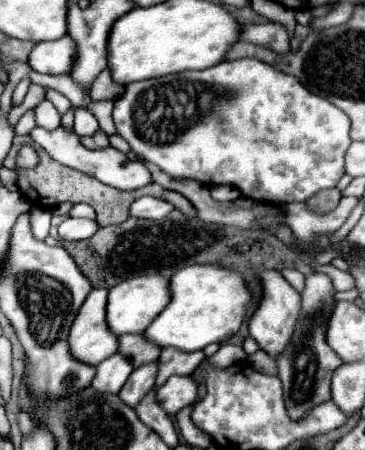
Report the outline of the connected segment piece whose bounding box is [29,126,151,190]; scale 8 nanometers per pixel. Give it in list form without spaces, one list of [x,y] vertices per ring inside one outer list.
[[[59,126],[55,132],[49,132],[45,128],[33,128],[29,132],[29,136],[33,138],[33,142],[37,142],[41,148],[45,148],[49,152],[49,156],[55,158],[57,162],[61,162],[69,168],[75,168],[83,174],[89,174],[89,176],[97,178],[99,182],[103,182],[107,186],[113,186],[113,188],[119,188],[119,190],[135,190],[135,188],[141,188],[141,186],[151,182],[151,172],[145,168],[143,162],[129,160],[123,152],[115,150],[113,146],[89,150],[79,142],[79,136],[75,132],[65,130],[63,126]]]

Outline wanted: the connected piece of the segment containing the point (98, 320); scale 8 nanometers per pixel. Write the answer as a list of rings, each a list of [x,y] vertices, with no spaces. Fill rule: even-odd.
[[[95,288],[85,298],[69,328],[69,352],[75,360],[97,366],[101,360],[115,354],[117,336],[105,324],[107,288]]]

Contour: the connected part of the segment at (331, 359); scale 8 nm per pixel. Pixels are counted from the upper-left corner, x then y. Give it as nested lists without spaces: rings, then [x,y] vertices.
[[[313,272],[305,278],[305,288],[301,292],[301,314],[293,332],[293,338],[289,346],[275,356],[279,378],[283,382],[285,392],[285,404],[289,410],[289,416],[293,420],[299,420],[305,412],[309,412],[315,404],[321,404],[323,400],[329,400],[329,388],[331,388],[331,372],[341,364],[339,356],[335,356],[333,348],[327,346],[327,322],[335,308],[335,288],[327,274]]]

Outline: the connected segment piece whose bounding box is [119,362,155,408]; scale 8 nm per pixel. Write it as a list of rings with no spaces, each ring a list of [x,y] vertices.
[[[155,362],[143,366],[143,368],[135,368],[129,376],[129,380],[125,382],[125,386],[119,392],[119,398],[131,406],[137,408],[137,404],[147,396],[147,392],[155,386]]]

